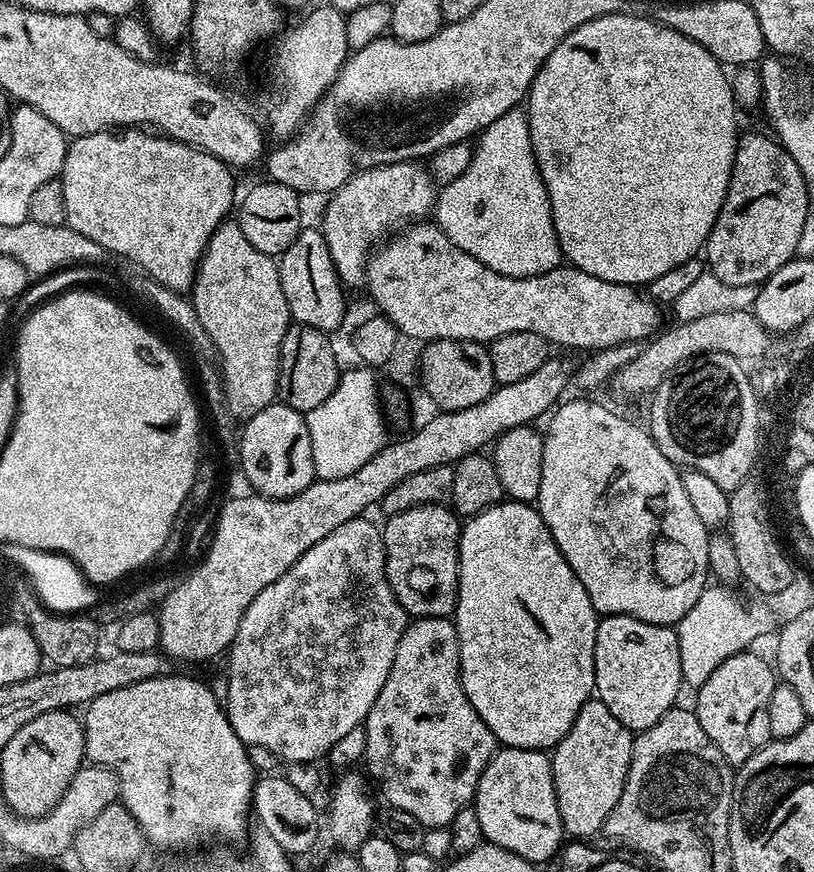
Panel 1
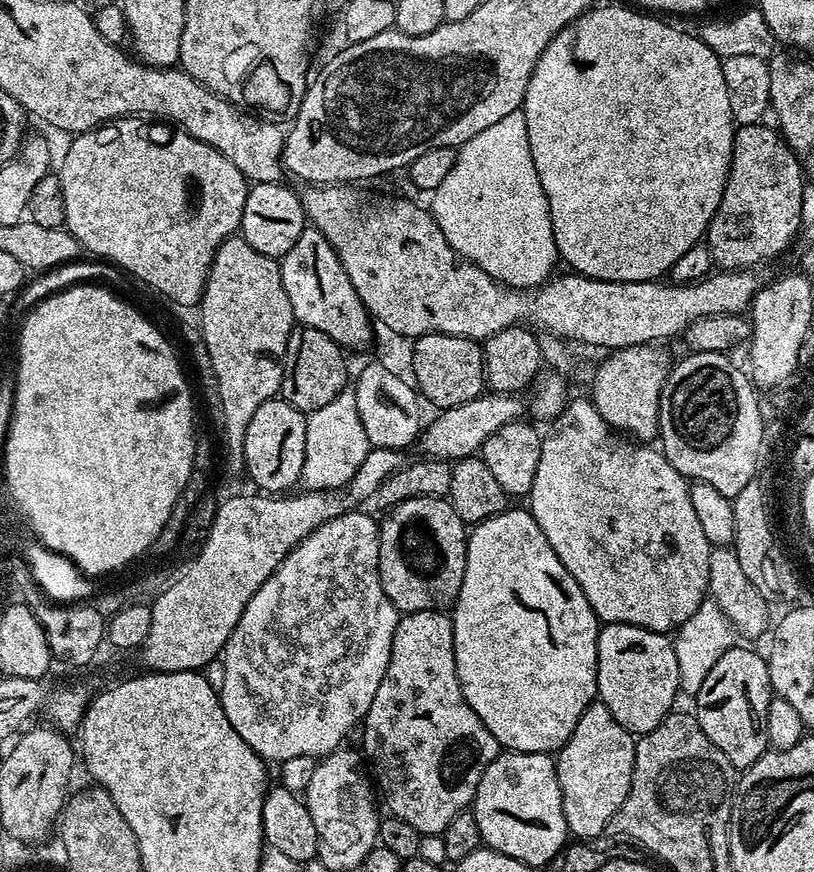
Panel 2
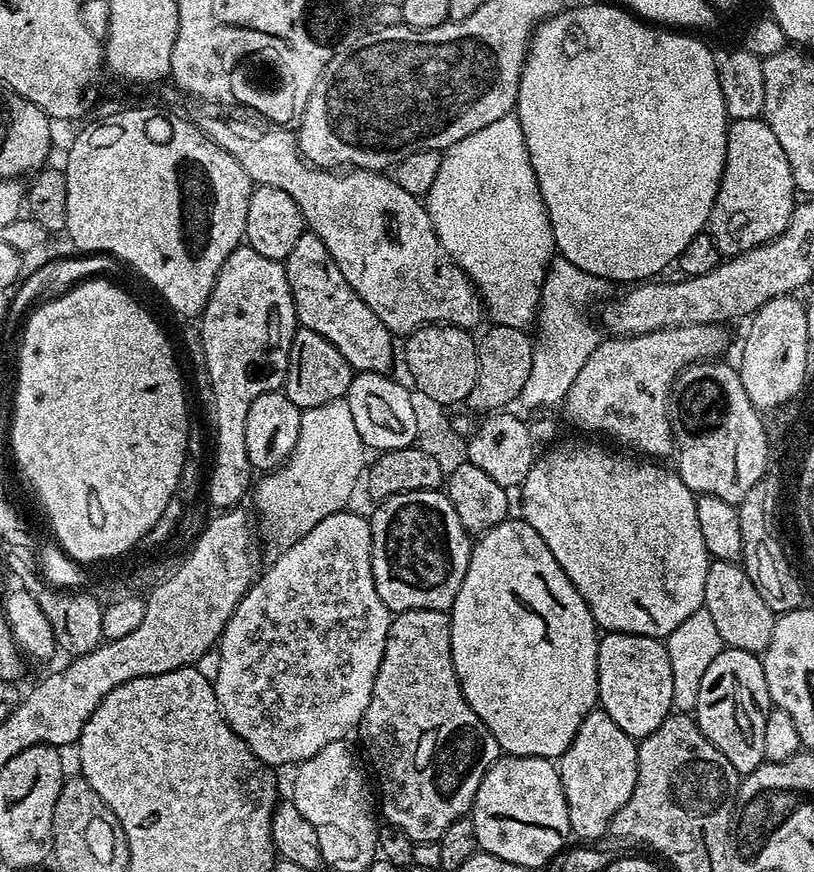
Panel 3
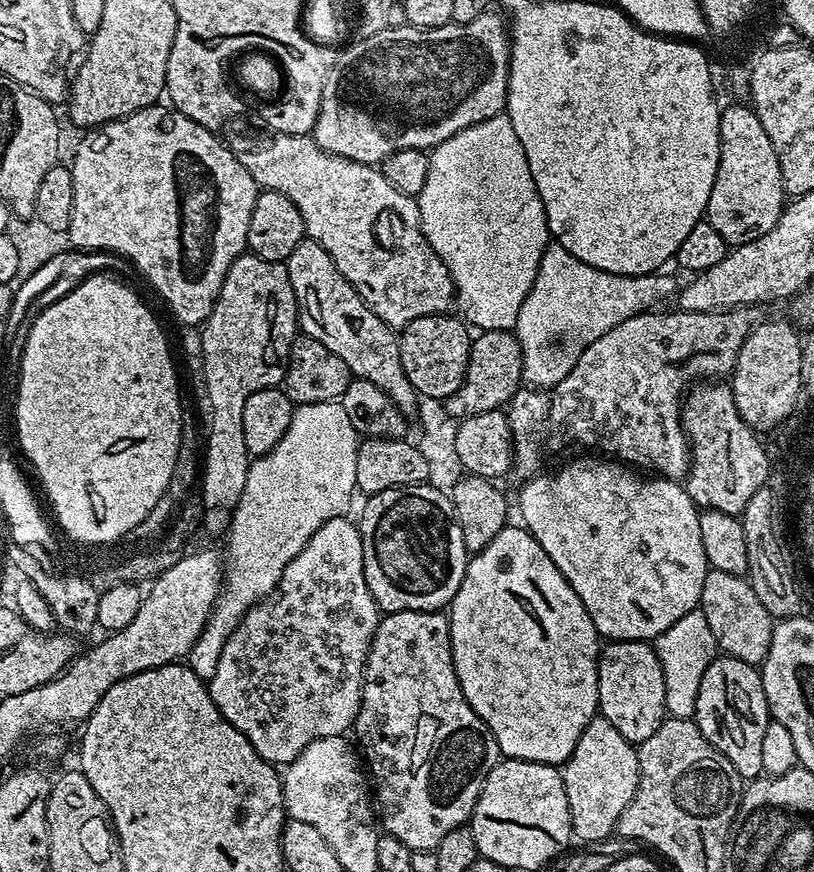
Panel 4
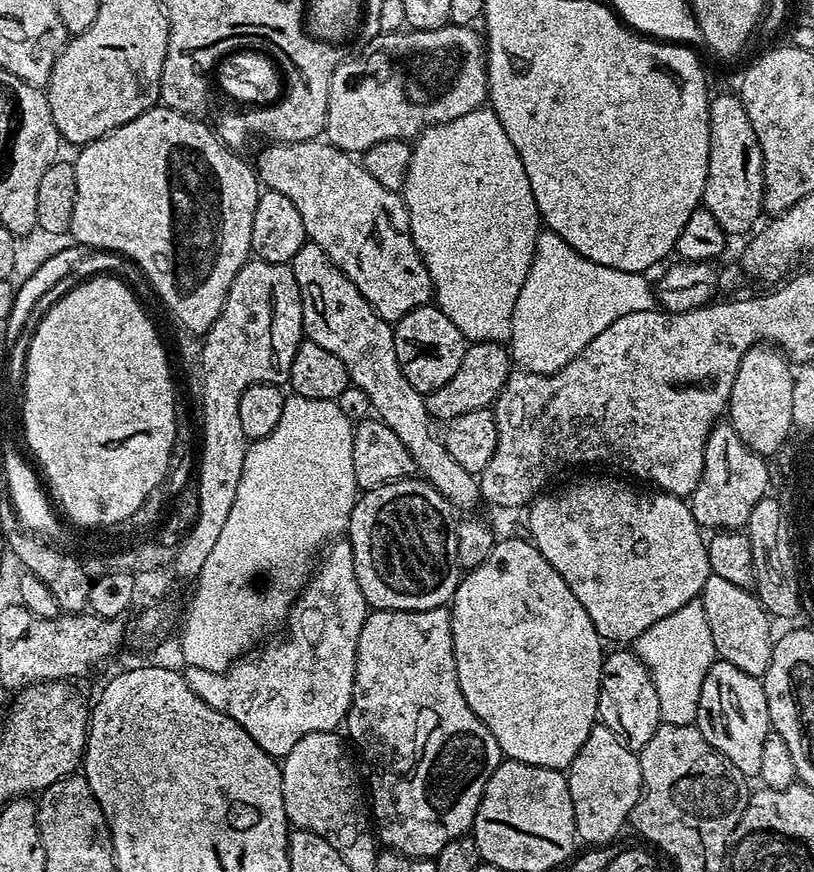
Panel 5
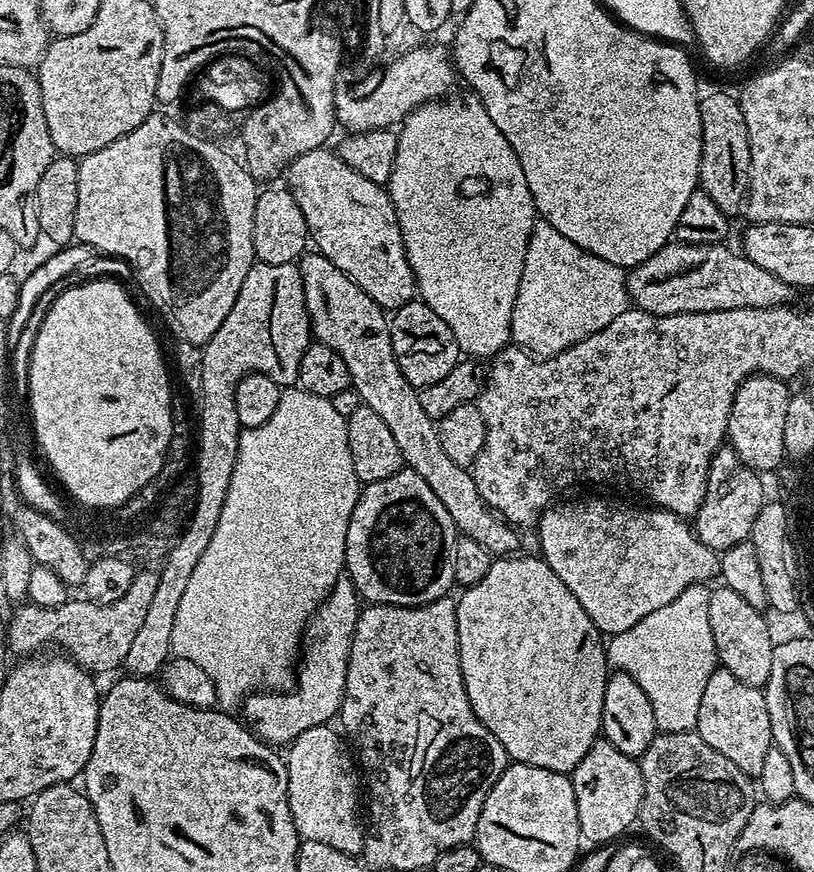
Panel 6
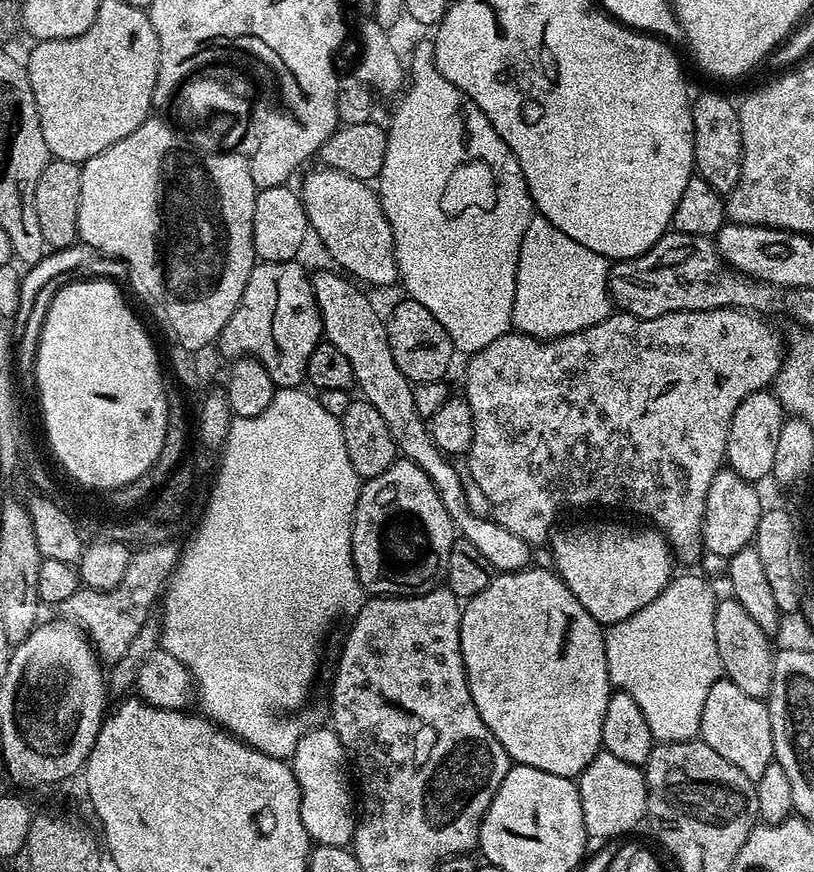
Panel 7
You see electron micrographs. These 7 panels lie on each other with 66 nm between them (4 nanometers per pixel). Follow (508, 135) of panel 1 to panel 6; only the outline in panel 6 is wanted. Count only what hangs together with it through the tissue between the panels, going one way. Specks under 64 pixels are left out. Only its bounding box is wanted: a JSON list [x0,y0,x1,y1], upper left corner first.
[386,95,538,358]

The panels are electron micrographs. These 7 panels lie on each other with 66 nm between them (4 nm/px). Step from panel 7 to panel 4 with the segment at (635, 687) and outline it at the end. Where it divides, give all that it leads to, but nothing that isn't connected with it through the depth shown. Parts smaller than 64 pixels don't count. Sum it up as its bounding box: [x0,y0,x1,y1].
[654,610,718,720]

